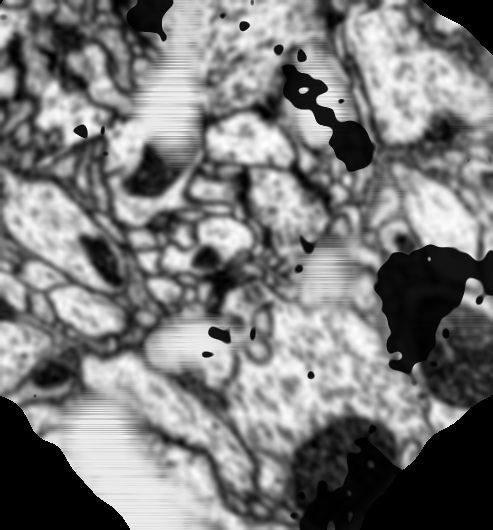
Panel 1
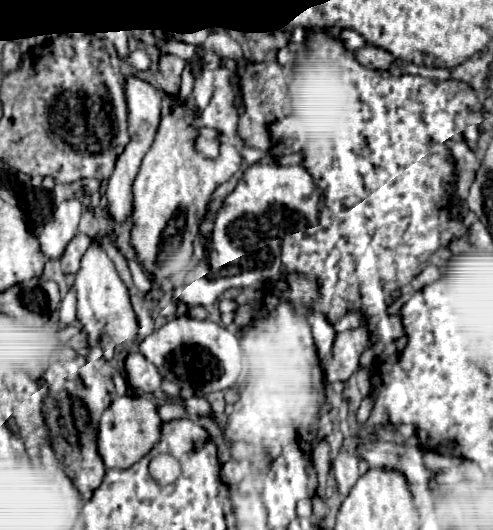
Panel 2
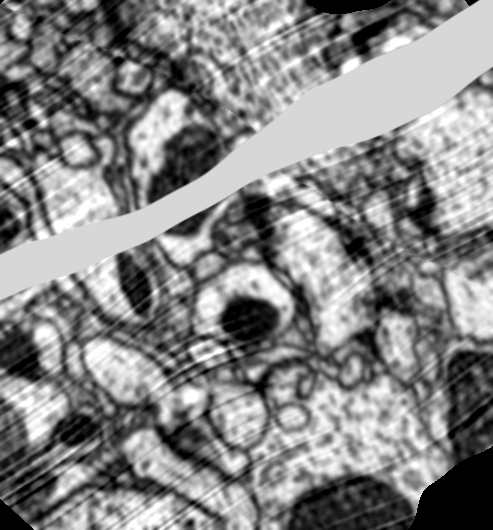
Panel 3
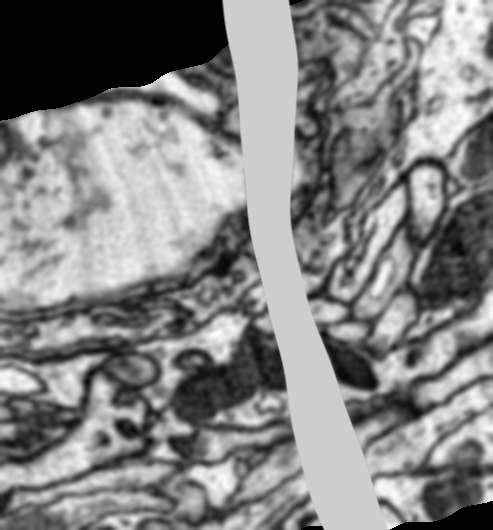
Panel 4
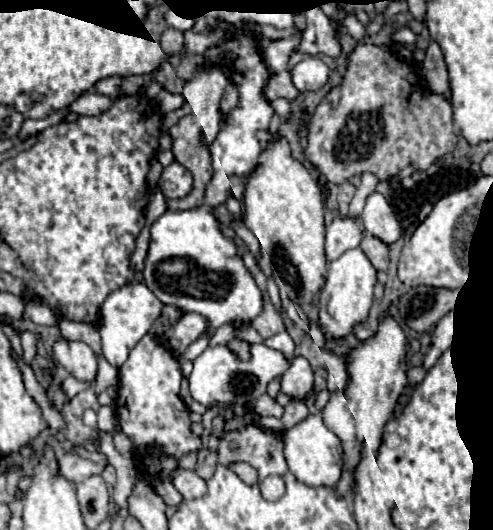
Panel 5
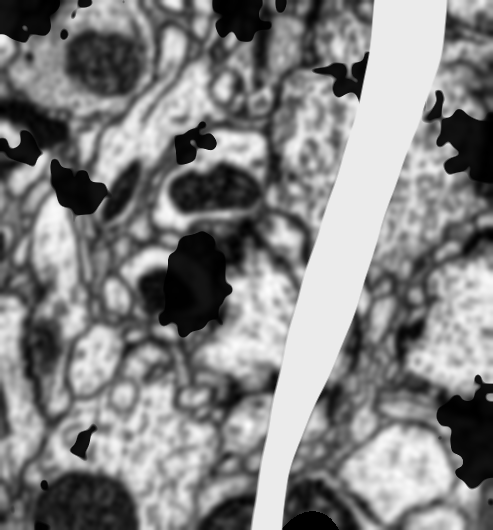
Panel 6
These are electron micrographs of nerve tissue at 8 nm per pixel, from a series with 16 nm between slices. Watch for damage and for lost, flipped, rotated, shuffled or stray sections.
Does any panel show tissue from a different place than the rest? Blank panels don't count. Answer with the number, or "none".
4

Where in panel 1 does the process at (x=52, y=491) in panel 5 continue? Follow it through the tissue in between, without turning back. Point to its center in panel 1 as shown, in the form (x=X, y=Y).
(x=450, y=233)

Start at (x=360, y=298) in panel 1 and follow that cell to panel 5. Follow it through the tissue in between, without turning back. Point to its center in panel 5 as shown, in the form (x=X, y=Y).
(x=150, y=509)

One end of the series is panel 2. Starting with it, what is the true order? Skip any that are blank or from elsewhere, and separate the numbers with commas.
2, 6, 3, 5, 1

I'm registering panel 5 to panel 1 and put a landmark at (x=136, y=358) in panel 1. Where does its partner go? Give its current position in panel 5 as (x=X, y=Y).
(x=351, y=362)

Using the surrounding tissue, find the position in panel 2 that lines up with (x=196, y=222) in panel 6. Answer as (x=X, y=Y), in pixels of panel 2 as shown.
(x=224, y=291)

